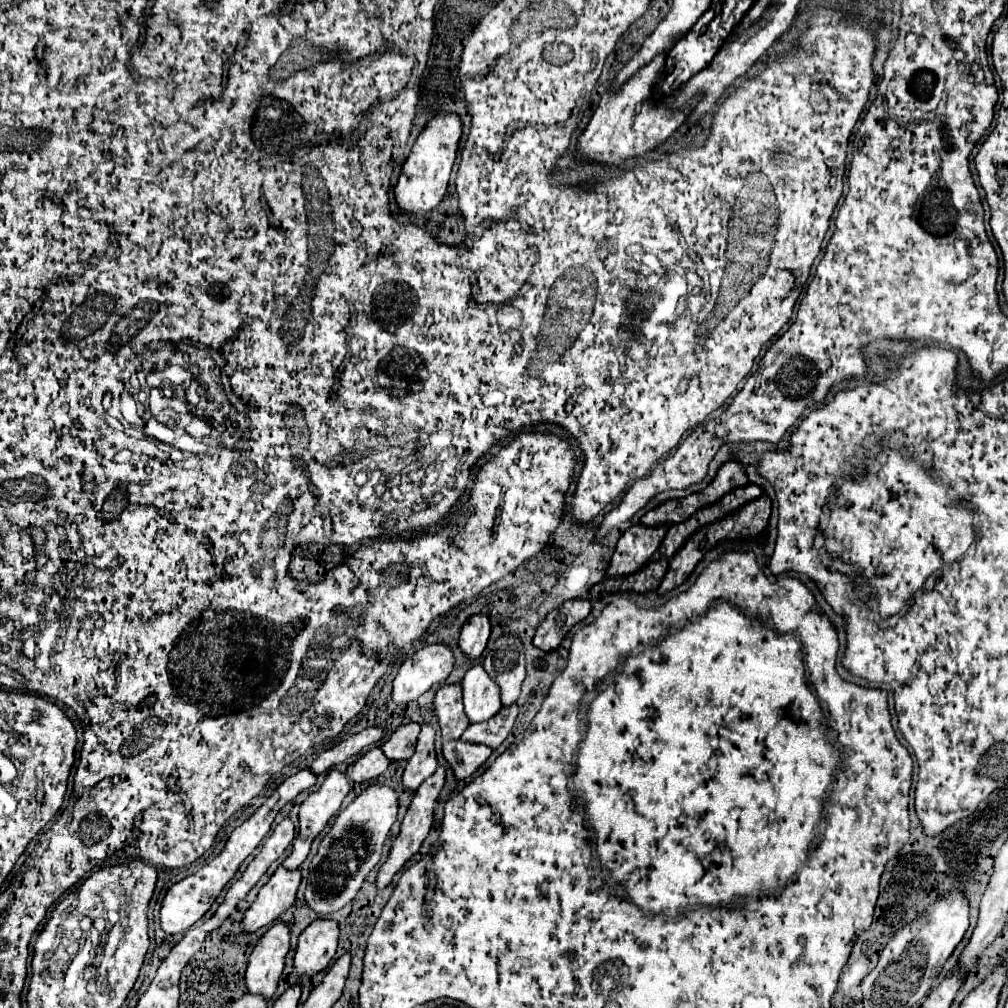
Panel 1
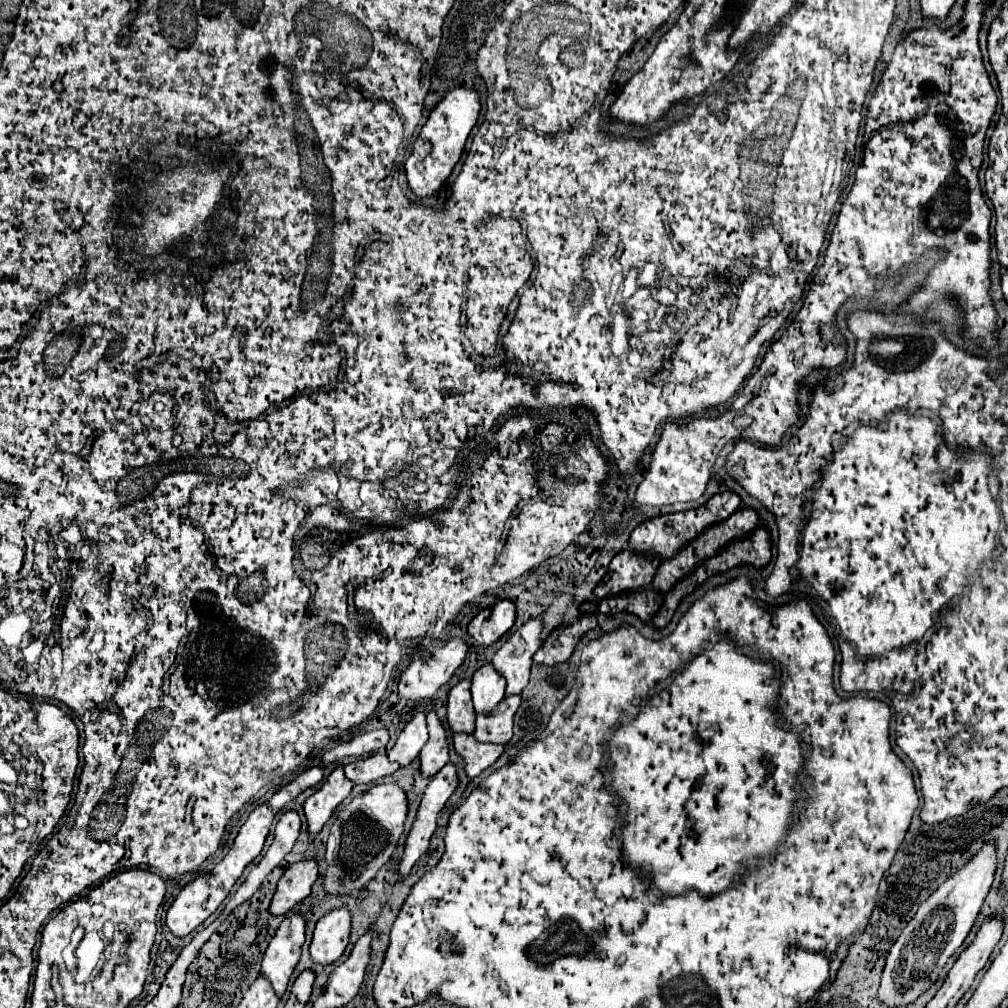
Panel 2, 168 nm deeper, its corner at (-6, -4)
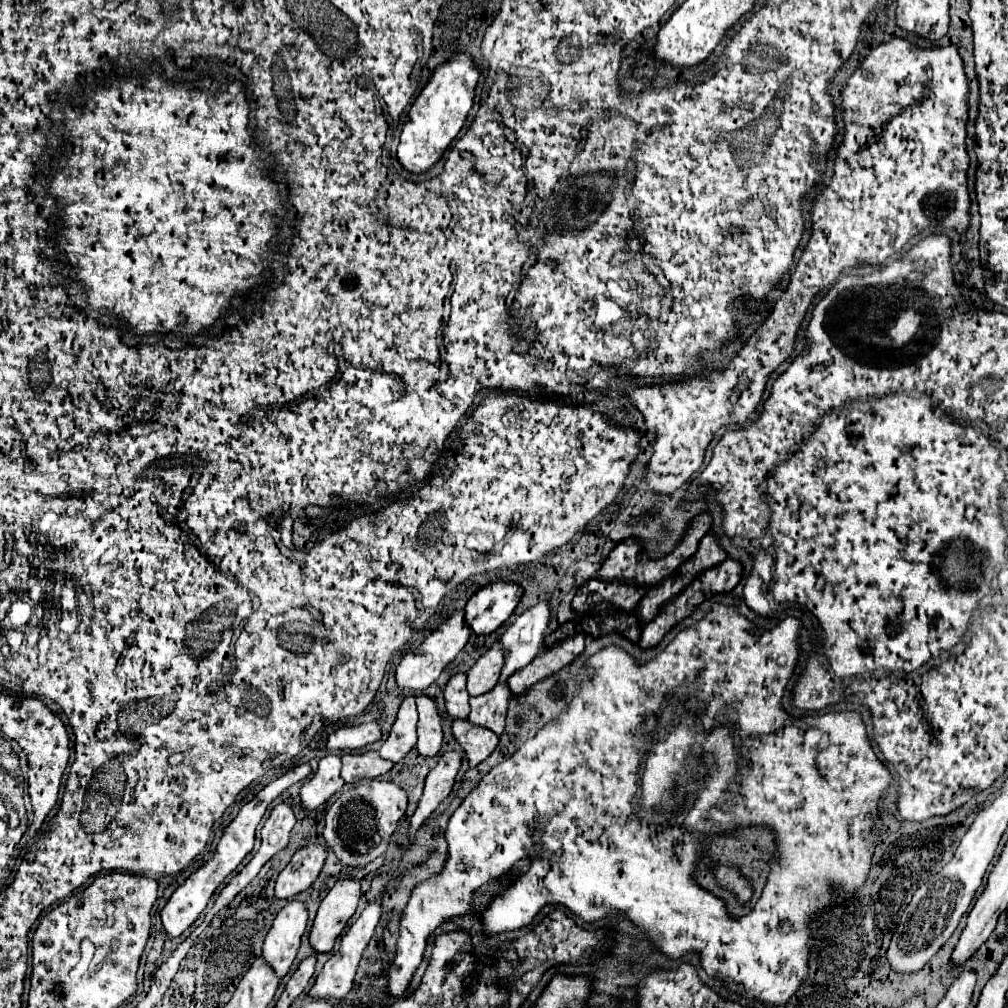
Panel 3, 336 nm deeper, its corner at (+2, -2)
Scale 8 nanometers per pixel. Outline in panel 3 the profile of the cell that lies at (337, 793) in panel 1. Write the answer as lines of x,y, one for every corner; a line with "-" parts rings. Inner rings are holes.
330,754
324,756
318,762
318,770
312,778
308,778
302,784
300,796
302,796
302,806
306,810
316,810
318,806
326,804
326,800
336,794
338,790
342,790
344,780
340,776
340,756
338,754

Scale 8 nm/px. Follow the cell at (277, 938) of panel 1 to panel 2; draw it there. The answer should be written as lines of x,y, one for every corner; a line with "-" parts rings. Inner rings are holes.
300,914
286,916
264,952
260,974
266,976
266,980
270,980
278,998
282,998
282,994
286,992
294,966
300,960
300,948
304,944
304,928
306,924

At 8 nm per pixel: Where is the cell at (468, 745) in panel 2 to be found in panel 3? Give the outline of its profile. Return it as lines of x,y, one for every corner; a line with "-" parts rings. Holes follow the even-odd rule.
454,720
452,732
460,746
464,748
464,752
468,754
472,768
486,760
498,744
498,736
494,732
490,732
488,728
478,728
468,720

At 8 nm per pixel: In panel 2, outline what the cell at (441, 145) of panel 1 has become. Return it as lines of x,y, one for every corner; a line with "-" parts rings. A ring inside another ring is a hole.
454,88
450,90
430,112
426,124
422,126
422,132
414,144
414,150
410,158
406,160
406,178
412,194
416,198
428,198
442,190
448,176
452,174
454,164
460,160
464,152
464,144
478,120
480,102
478,94
474,90
466,88

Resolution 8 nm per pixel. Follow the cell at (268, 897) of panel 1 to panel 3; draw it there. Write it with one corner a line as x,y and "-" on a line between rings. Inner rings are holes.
320,844
300,848
292,856
288,866
280,872
276,880
276,896
290,900
308,886
312,886
324,862
326,862
326,850

